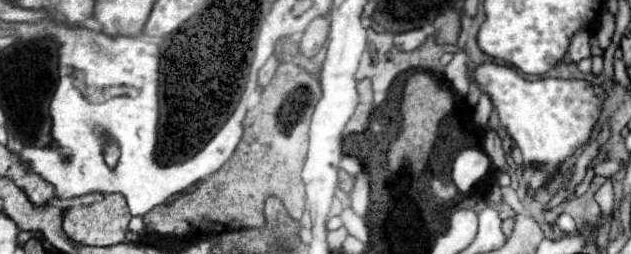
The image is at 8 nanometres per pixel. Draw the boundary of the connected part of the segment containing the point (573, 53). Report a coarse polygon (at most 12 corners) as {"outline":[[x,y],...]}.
{"outline":[[585,27],[575,33],[565,61],[579,63],[591,55]]}

